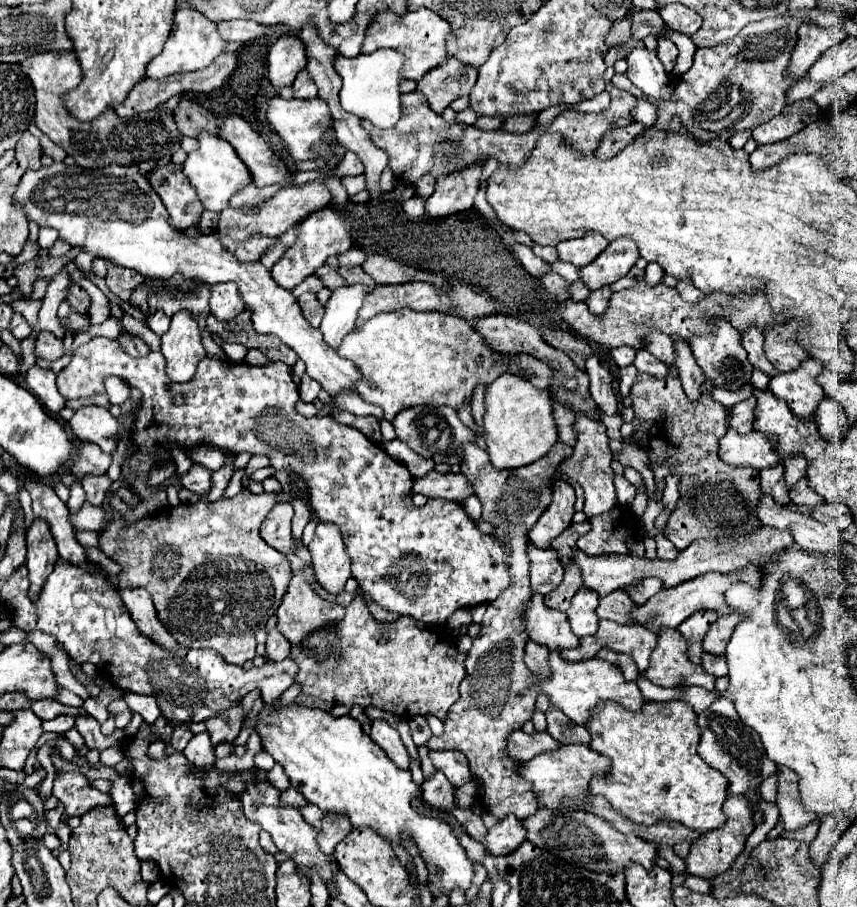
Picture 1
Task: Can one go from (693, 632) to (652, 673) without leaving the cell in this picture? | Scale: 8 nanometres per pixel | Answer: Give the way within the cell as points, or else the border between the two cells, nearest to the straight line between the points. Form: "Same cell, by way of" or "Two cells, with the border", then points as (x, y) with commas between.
Two cells, with the border (678, 629), (678, 632), (680, 632), (680, 634), (686, 639), (688, 658), (694, 664), (701, 665)

